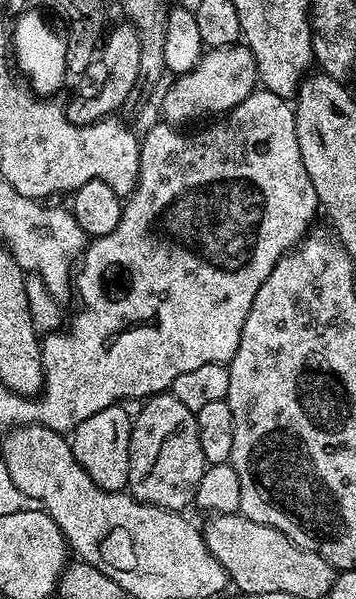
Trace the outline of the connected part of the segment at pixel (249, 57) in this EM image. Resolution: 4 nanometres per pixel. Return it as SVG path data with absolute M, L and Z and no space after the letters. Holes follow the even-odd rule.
M244 45L231 47L210 47L190 71L176 76L174 83L165 91L161 99L160 118L170 125L182 125L192 119L224 116L243 97L247 97L258 86L255 57ZM208 115L213 115L209 116Z

